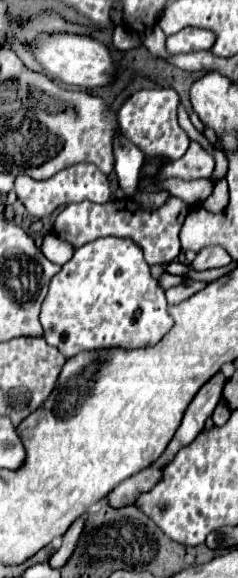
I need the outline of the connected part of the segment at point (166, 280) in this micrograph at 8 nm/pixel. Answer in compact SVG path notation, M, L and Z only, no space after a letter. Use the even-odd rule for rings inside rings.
M164 272L160 278L158 279L159 285L164 289L167 290L168 288L171 288L172 286L176 286L182 283L186 283L189 280L187 278L184 278L180 275L172 275L167 272Z

